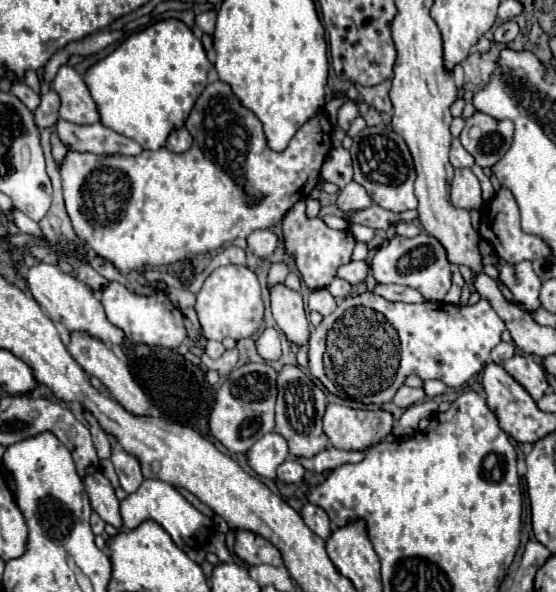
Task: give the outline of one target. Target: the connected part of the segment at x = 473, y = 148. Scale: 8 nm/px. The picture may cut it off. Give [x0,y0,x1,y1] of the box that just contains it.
[459,112,513,168]

